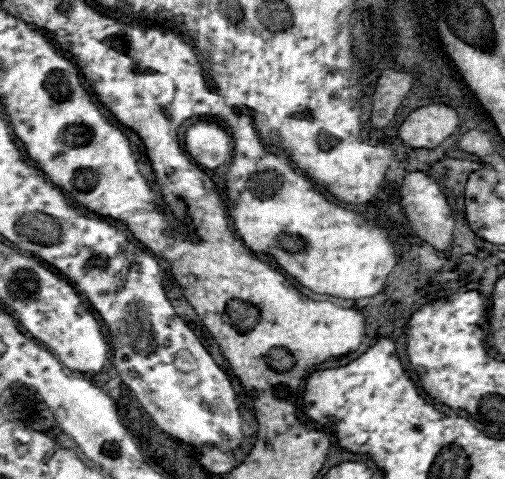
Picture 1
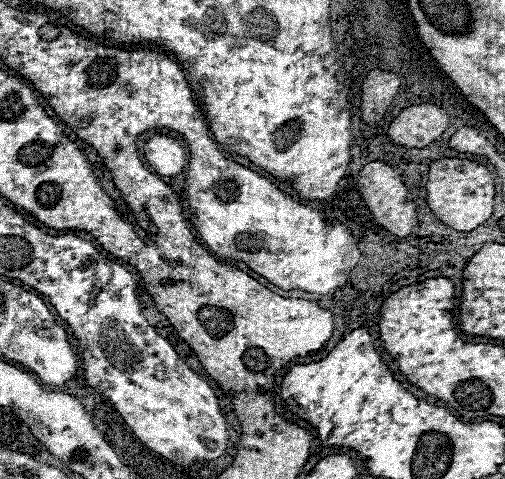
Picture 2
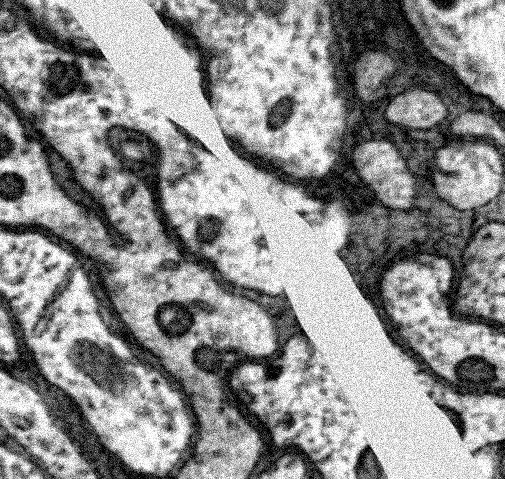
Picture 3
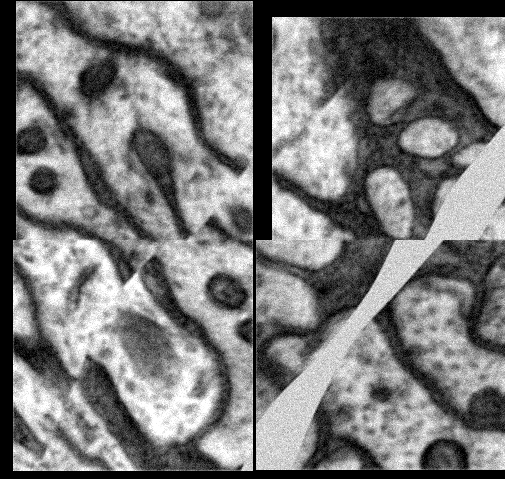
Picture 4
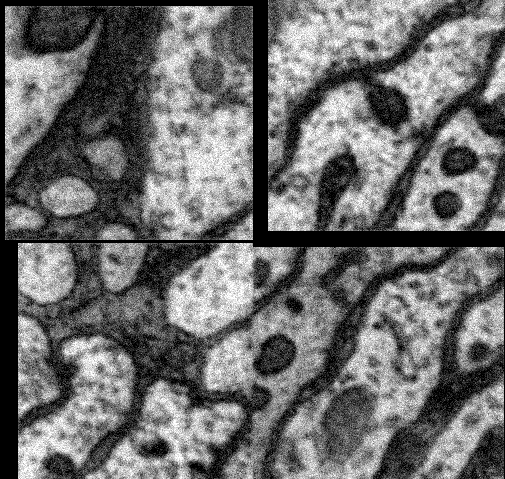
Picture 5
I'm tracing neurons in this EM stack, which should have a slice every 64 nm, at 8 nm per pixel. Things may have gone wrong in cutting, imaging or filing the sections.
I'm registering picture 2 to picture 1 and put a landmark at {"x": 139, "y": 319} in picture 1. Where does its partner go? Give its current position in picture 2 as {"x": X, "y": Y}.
{"x": 111, "y": 330}

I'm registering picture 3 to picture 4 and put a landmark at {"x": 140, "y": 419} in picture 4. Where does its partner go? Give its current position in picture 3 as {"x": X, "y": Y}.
{"x": 116, "y": 451}

